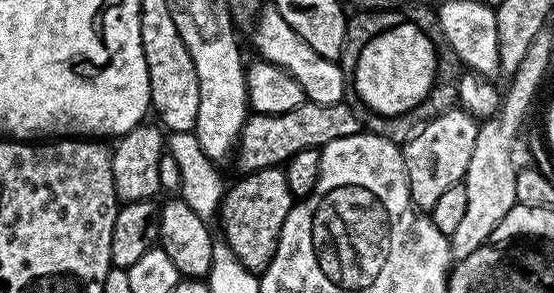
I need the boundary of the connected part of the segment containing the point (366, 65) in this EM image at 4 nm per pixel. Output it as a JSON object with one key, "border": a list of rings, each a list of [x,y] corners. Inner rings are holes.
{"border":[[[401,21],[397,27],[387,27],[362,49],[358,57],[354,86],[362,102],[380,115],[407,115],[415,112],[428,98],[435,85],[437,47],[428,33],[412,22]]]}

